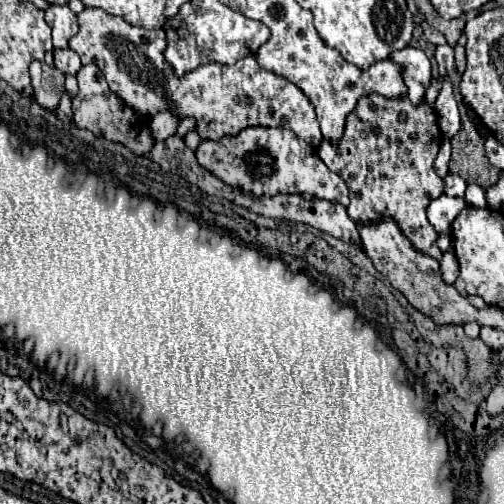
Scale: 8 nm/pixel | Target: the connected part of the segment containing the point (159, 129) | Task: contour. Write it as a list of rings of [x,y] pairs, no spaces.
[[[164,110],[156,116],[152,116],[150,120],[150,130],[154,134],[156,140],[166,140],[168,136],[176,134],[176,128],[178,128],[178,116],[174,116],[170,110]]]

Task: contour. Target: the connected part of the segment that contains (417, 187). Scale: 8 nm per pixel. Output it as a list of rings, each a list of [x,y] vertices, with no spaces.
[[[370,94],[360,98],[358,106],[348,114],[342,138],[336,144],[324,140],[318,146],[318,154],[348,184],[348,216],[354,222],[390,216],[400,224],[416,250],[440,260],[442,252],[436,246],[438,234],[426,218],[428,204],[444,194],[444,180],[434,172],[440,140],[436,114],[428,102],[414,106],[406,96],[384,98]]]

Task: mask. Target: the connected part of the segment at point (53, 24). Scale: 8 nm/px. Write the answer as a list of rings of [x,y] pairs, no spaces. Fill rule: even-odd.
[[[50,4],[46,10],[46,22],[52,28],[54,46],[66,46],[72,36],[78,34],[78,16],[68,6]]]

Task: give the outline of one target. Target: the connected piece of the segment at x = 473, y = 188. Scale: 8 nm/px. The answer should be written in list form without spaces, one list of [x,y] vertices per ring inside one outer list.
[[[470,184],[466,188],[466,194],[464,194],[464,200],[470,204],[470,206],[476,206],[476,208],[486,208],[488,202],[486,202],[486,190],[478,184]]]

